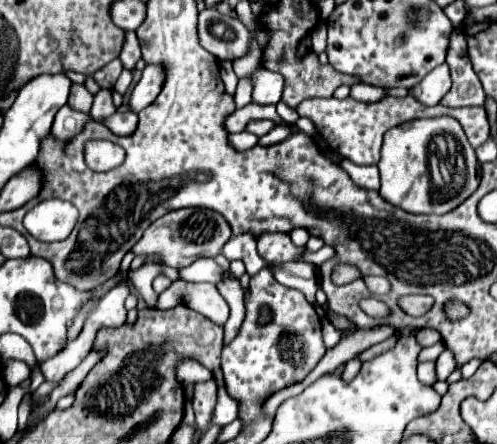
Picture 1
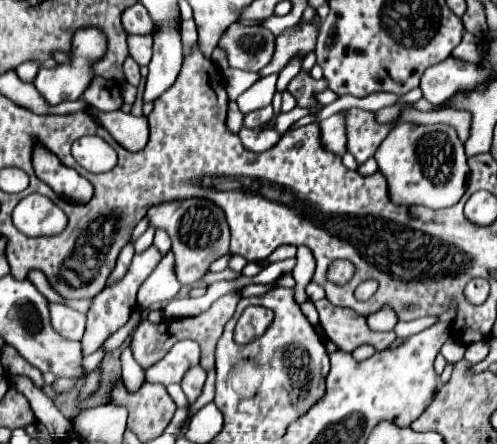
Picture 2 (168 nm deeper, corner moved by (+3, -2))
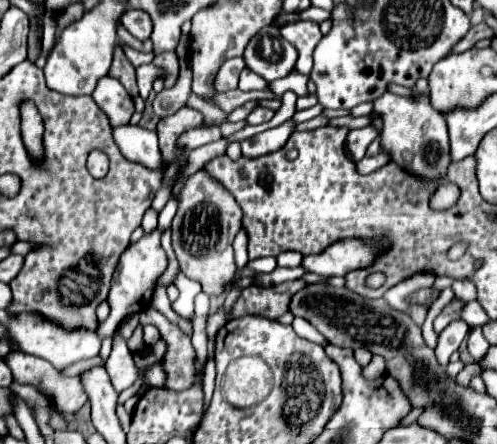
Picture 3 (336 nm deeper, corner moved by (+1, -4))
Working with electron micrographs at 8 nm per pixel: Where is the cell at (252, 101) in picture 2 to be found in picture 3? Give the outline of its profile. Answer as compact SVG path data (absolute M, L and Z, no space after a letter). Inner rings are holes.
M251 100L251 102L247 102L247 104L239 106L239 108L235 108L235 110L229 114L229 120L231 120L231 122L245 120L245 118L251 114L251 110L253 110L255 106L259 106L259 102L257 102L257 100Z

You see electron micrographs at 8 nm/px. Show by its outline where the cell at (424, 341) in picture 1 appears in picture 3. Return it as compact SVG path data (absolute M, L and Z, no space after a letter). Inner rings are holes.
M461 280L461 282L453 282L453 298L461 300L461 302L473 302L475 300L475 286L473 282L469 284L469 280Z

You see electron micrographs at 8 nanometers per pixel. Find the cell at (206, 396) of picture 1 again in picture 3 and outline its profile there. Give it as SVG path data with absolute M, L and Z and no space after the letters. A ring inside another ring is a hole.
M153 306L145 308L139 314L141 326L153 324L159 328L161 338L167 340L167 358L165 370L169 374L167 388L171 390L187 390L195 384L195 350L191 346L191 338L183 334L177 326L173 326L163 314L159 314Z

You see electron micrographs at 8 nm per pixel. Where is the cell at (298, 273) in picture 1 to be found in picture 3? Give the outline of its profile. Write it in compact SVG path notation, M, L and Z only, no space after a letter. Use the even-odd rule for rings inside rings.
M295 318L295 320L293 320L293 330L295 330L301 338L305 338L305 340L317 342L317 344L321 344L321 346L327 344L327 340L323 338L323 334L319 334L319 332L317 332L309 322L305 322L303 318Z

